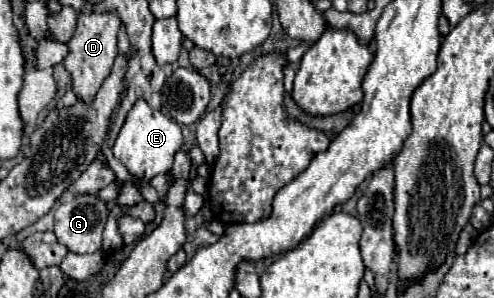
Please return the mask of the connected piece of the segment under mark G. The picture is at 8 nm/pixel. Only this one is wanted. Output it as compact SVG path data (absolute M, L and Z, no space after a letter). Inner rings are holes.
M77 195L55 211L55 235L71 253L95 253L109 217L107 203L97 195Z

